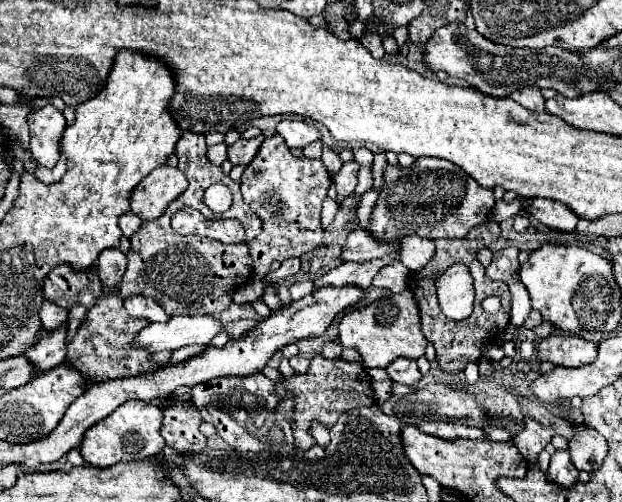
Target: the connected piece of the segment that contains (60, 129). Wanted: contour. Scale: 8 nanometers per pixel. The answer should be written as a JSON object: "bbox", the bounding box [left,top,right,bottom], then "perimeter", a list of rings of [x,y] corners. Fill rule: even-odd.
{"bbox":[28,104,66,168],"perimeter":[[[46,104],[28,114],[28,126],[30,152],[34,154],[36,162],[46,168],[54,168],[60,158],[60,138],[66,128],[64,114],[52,104]]]}

